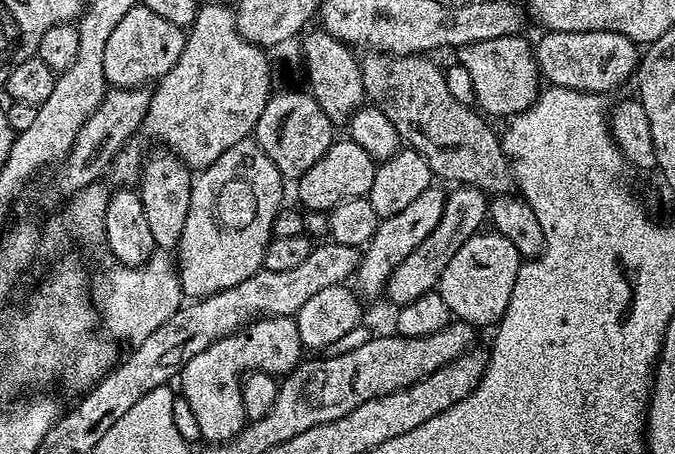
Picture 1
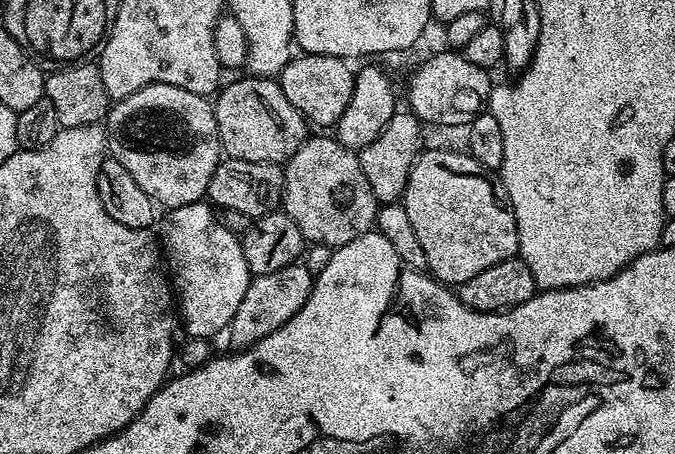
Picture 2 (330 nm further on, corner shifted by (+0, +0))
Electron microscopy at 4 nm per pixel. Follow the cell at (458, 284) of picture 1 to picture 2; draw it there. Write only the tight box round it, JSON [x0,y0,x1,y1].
[402,148,519,286]

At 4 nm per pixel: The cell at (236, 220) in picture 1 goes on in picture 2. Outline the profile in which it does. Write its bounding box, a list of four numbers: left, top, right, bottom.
[158,202,250,338]

